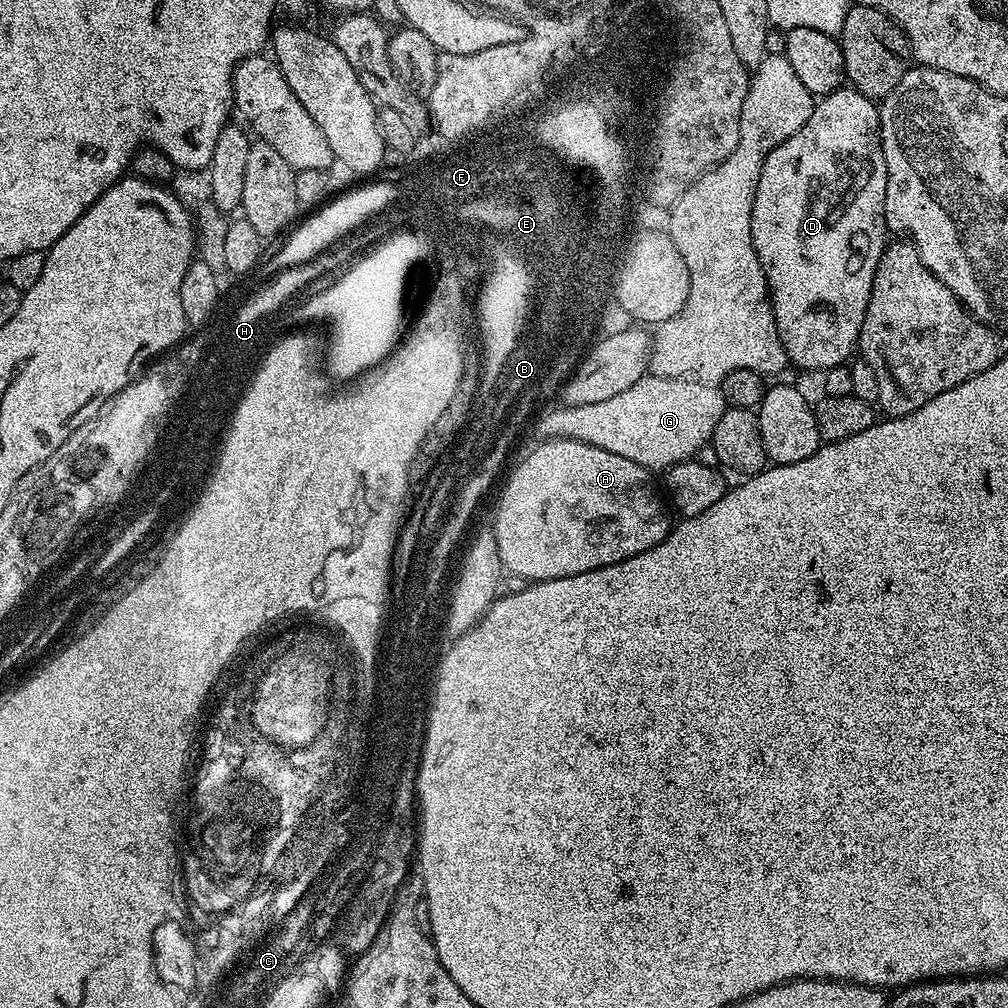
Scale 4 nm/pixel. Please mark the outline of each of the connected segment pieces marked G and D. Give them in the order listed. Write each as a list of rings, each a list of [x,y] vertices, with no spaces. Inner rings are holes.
[[[648,374],[634,382],[630,390],[622,390],[622,394],[606,398],[606,402],[559,407],[537,422],[541,437],[586,442],[610,450],[610,454],[630,458],[630,462],[638,462],[643,468],[667,470],[678,462],[693,459],[696,451],[711,441],[726,405],[719,387]]]
[[[841,86],[832,91],[829,96],[819,97],[813,103],[810,118],[806,118],[806,126],[802,126],[798,134],[790,134],[786,142],[774,146],[774,150],[770,150],[762,166],[750,218],[750,238],[754,242],[754,254],[758,254],[758,262],[762,262],[762,270],[766,274],[768,295],[772,298],[774,322],[778,326],[780,341],[793,365],[797,364],[800,368],[809,368],[810,371],[819,373],[821,370],[841,367],[847,361],[844,359],[851,352],[857,351],[862,322],[866,318],[866,306],[870,302],[874,274],[878,270],[878,262],[886,247],[884,207],[886,206],[887,173],[880,145],[880,110],[877,101],[873,97],[864,96],[851,86]]]

